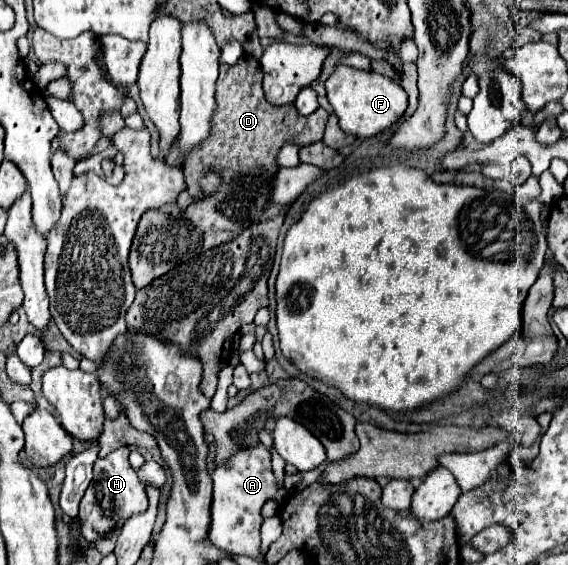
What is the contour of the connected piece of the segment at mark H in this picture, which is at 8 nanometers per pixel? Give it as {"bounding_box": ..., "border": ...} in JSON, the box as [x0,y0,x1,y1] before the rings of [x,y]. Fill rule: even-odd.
{"bounding_box":[79,447,147,543],"border":[[[119,447],[105,459],[97,459],[93,467],[93,481],[81,499],[79,517],[83,517],[83,539],[87,543],[97,543],[109,537],[111,531],[125,525],[127,517],[147,511],[147,491],[137,479],[137,471],[129,465],[129,447]]]}

